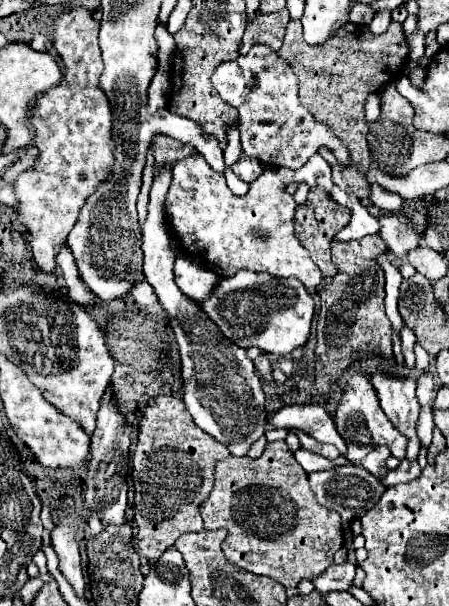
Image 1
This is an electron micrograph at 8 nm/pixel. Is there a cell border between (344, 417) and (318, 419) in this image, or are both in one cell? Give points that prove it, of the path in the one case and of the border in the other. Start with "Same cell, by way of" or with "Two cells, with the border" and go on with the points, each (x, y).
Two cells, with the border (331, 415), (339, 435), (345, 440), (347, 446), (346, 455)

